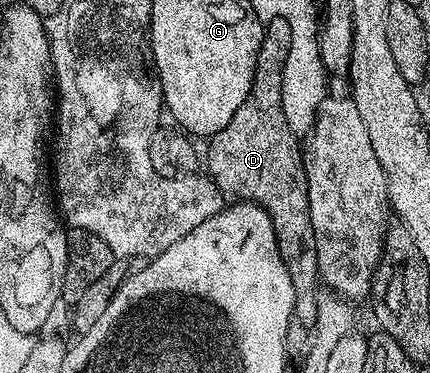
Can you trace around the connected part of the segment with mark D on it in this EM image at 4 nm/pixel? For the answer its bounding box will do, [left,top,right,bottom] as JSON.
[208,19,321,329]

